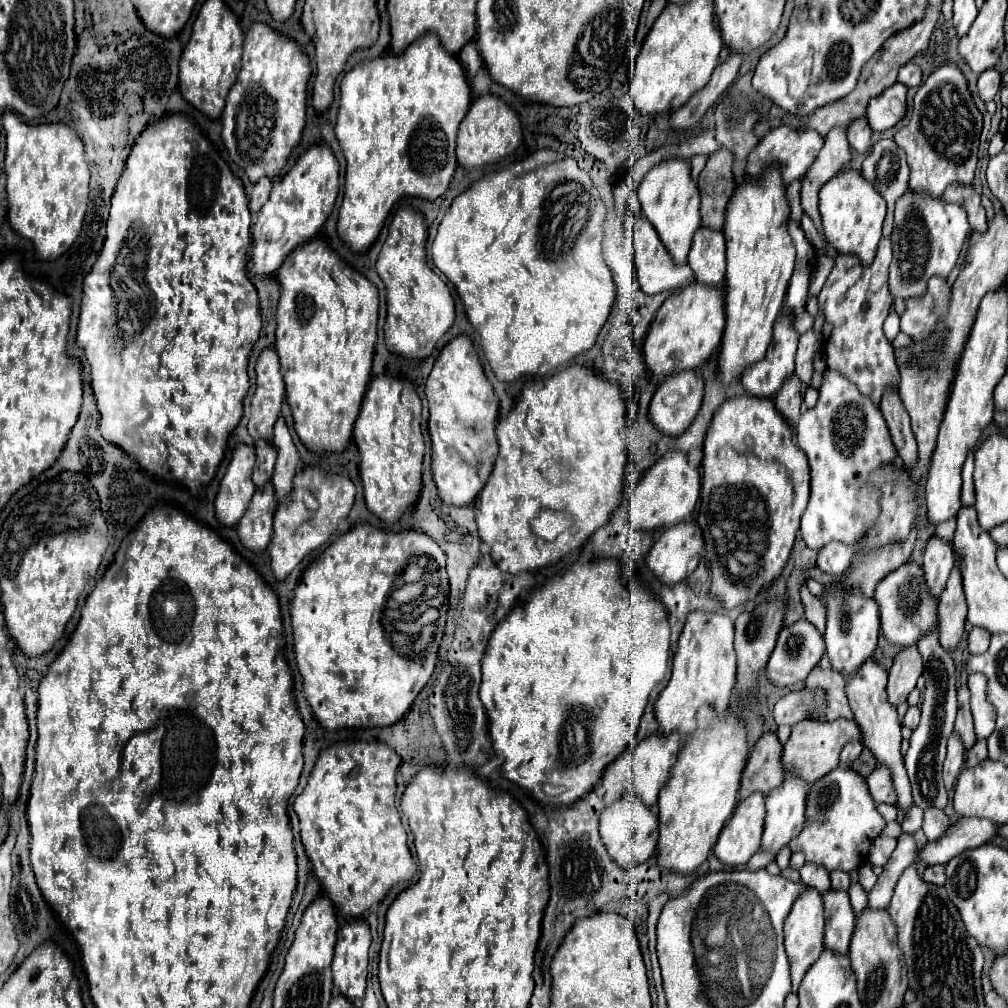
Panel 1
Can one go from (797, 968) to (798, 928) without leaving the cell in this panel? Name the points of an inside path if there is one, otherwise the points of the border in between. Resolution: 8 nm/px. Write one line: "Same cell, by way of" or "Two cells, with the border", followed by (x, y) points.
Same cell, by way of (800, 955)

